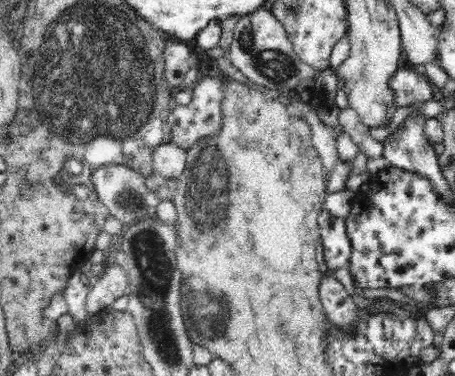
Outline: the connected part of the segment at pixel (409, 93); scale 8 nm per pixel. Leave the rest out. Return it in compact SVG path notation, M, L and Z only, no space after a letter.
M409 66L397 70L395 78L389 85L395 91L397 108L417 102L427 102L433 97L428 77Z

